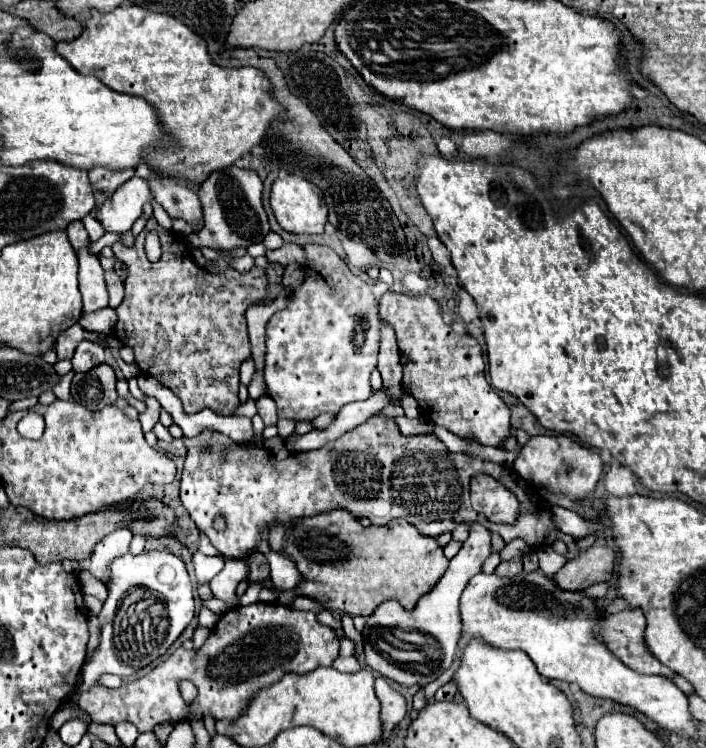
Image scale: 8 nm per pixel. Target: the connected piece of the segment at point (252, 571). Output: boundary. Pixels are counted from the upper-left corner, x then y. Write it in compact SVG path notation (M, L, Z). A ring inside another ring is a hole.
M253 550L253 552L247 556L245 562L247 562L247 568L249 568L249 574L247 574L249 586L261 582L265 588L275 590L273 584L271 584L271 576L269 576L269 564L267 564L267 560L265 560L263 554L259 554L257 550Z

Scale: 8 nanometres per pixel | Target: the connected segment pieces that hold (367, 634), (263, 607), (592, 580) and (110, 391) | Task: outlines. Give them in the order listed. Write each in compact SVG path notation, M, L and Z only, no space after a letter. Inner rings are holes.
M471 524L469 538L459 554L449 562L447 572L439 582L419 598L413 610L405 610L397 602L383 602L375 614L367 618L363 630L363 650L367 664L381 676L403 686L425 686L437 680L455 658L461 636L459 598L469 580L481 572L481 564L491 554L491 532L481 524Z
M251 604L245 608L235 608L225 614L221 614L219 624L203 644L199 652L195 650L185 650L177 648L165 662L161 662L155 670L151 670L147 676L141 680L129 682L117 690L109 690L103 686L93 686L87 692L79 694L79 706L87 710L97 724L119 724L119 722L131 722L137 726L139 732L151 732L157 724L167 722L167 720L187 720L191 714L195 716L207 716L211 714L215 720L235 720L247 706L249 698L253 692L271 686L273 682L279 682L281 676L289 672L297 674L307 674L315 670L317 666L331 666L333 660L339 656L339 640L333 628L321 624L317 620L317 612L303 612L303 610L293 610L283 604ZM181 680L191 680L199 696L197 700L187 706L181 698L179 692L179 682Z
M591 546L581 550L573 560L553 576L553 582L561 590L581 592L593 584L607 582L611 578L611 570L615 564L615 554L607 546Z
M101 364L85 374L75 374L71 382L71 398L85 408L97 412L117 402L117 378L111 366Z

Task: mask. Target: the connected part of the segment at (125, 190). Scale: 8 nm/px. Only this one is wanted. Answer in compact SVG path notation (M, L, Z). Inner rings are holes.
M135 176L113 196L109 196L93 216L105 228L105 232L127 232L141 216L143 206L149 202L151 192L147 180Z

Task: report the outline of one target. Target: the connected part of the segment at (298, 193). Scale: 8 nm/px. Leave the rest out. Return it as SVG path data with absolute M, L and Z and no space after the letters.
M287 174L283 178L277 178L271 188L271 210L277 218L279 226L293 234L323 234L323 226L327 222L327 206L323 202L321 192L309 182L301 180L299 176Z

